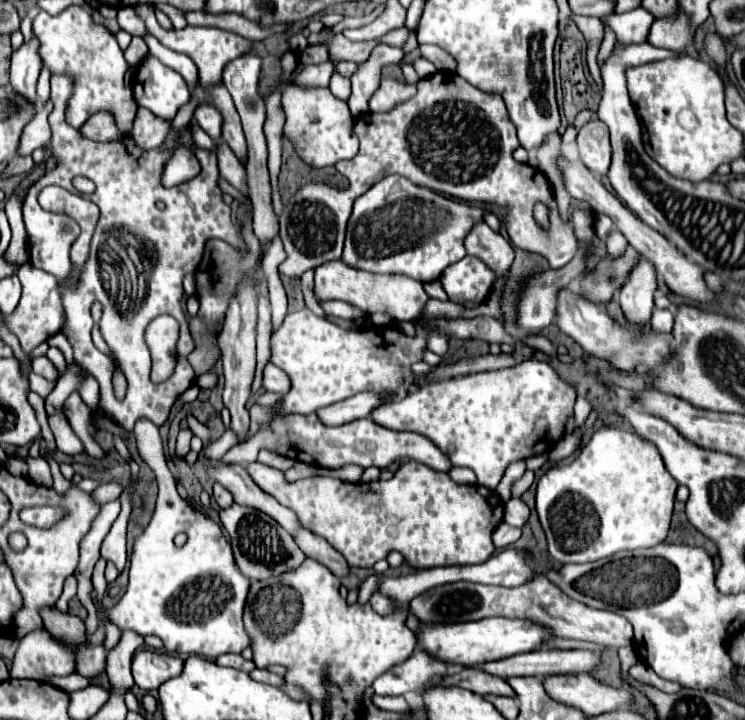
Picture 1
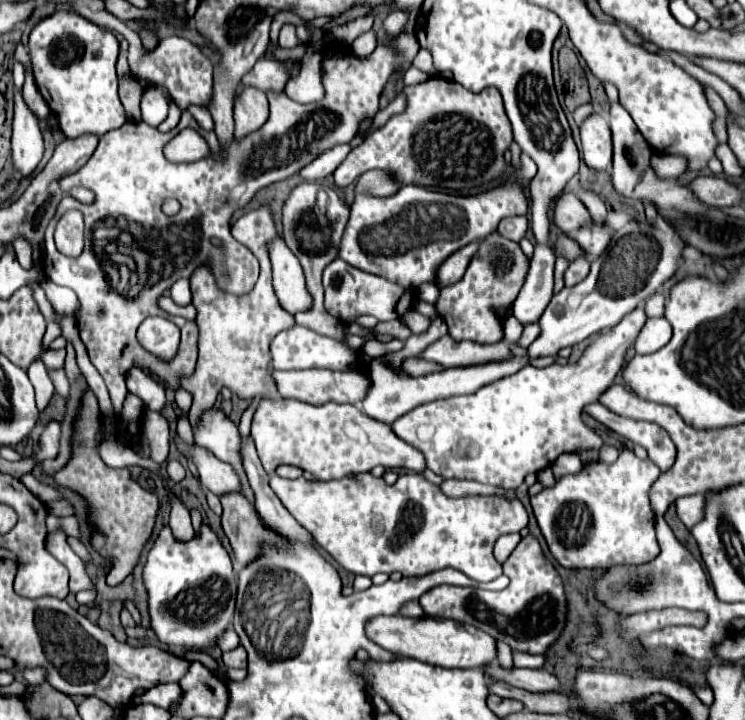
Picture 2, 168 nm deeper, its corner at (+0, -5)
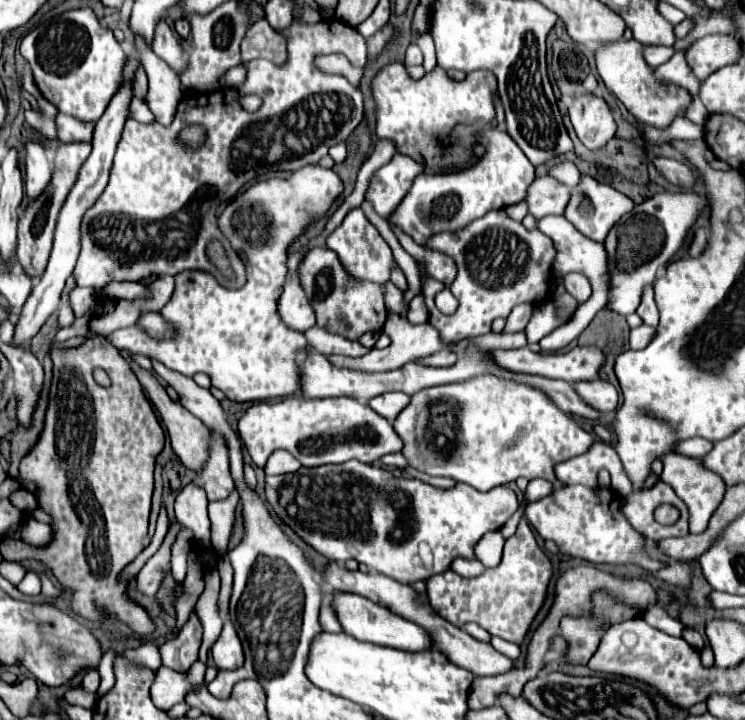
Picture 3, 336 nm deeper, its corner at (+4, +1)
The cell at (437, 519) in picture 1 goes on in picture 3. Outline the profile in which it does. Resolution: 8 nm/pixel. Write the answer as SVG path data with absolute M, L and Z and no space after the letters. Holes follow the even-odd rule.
M358 460L318 468L300 468L294 474L266 476L266 500L284 524L294 528L294 532L304 538L306 544L328 560L346 562L348 558L354 558L356 562L366 564L370 570L386 574L402 584L412 584L416 580L426 580L440 574L448 570L452 560L458 556L476 560L474 546L478 540L490 530L500 530L520 506L516 492L508 486L496 486L488 492L480 492L458 482L450 490L440 490L418 478L396 478L384 468Z

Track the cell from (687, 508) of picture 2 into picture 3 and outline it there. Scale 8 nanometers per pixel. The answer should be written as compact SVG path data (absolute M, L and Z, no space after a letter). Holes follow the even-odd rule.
M666 454L660 456L659 459L664 464L664 470L662 470L660 478L674 488L674 492L680 496L680 500L688 508L690 532L702 532L702 528L708 526L708 520L710 520L712 512L722 502L722 496L724 496L724 490L726 490L724 480L718 474L706 470L700 464L700 460L696 460L696 458L684 458L684 456L678 456L678 454Z

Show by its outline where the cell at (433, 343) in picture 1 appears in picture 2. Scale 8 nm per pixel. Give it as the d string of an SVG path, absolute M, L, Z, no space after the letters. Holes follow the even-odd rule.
M410 310L410 314L406 314L406 318L402 318L402 320L412 330L412 334L422 334L430 326L430 320L426 316L422 316L418 310Z

